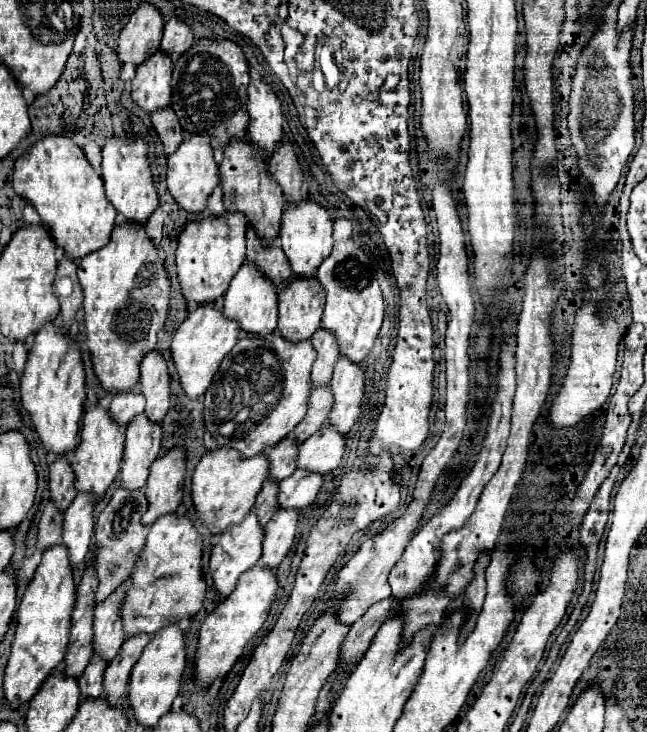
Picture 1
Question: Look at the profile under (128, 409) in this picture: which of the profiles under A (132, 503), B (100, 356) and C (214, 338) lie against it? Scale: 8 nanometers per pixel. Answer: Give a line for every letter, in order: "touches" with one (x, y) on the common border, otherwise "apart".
A: apart
B: touches (124, 392)
C: apart

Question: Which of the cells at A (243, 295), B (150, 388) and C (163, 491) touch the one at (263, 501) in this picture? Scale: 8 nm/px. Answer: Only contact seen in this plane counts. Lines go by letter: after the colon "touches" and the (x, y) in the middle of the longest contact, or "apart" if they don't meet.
A: apart
B: apart
C: apart

